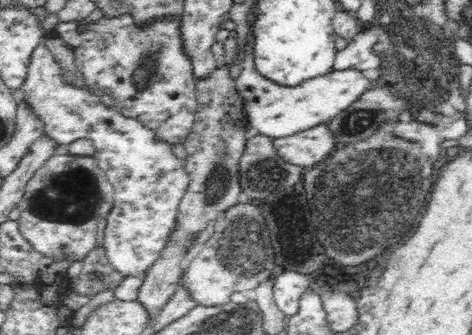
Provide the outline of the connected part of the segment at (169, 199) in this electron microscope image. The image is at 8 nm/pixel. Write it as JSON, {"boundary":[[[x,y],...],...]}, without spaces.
{"boundary":[[[47,42],[38,44],[32,52],[28,75],[22,87],[16,91],[16,99],[24,100],[44,122],[44,136],[56,142],[61,151],[77,139],[89,139],[95,147],[94,159],[98,167],[105,171],[108,181],[113,185],[113,205],[107,215],[104,227],[104,245],[110,266],[120,272],[124,278],[144,276],[158,262],[161,252],[167,247],[171,233],[175,231],[178,205],[188,187],[189,177],[184,161],[173,153],[173,145],[160,138],[140,120],[123,116],[118,110],[107,107],[100,98],[85,88],[79,88],[72,82],[66,84],[62,78],[63,71],[47,48]]]}

